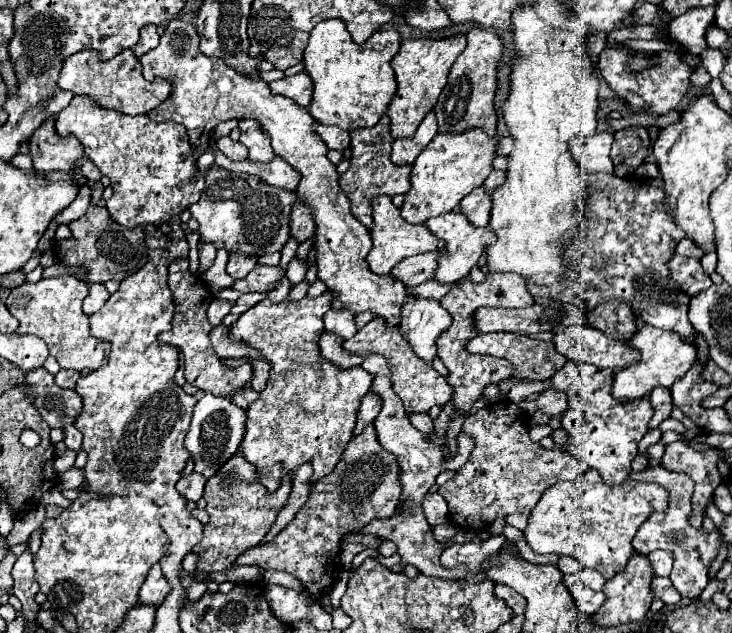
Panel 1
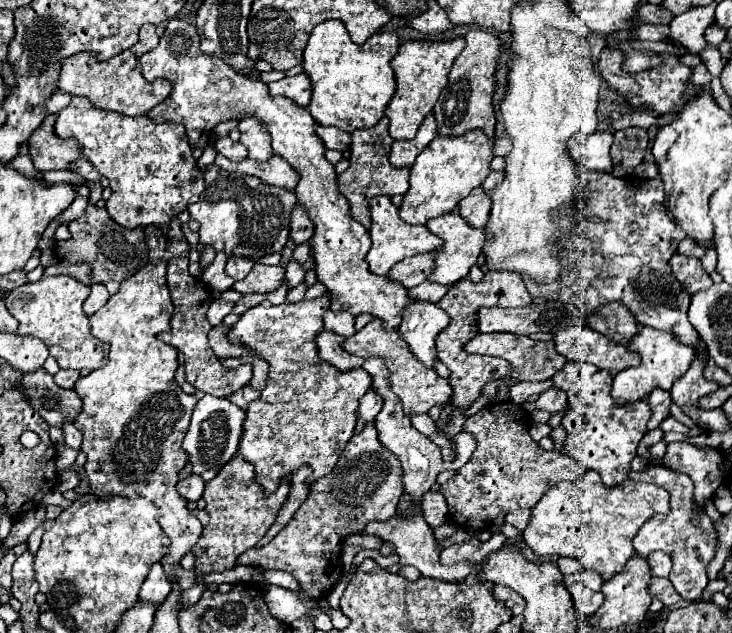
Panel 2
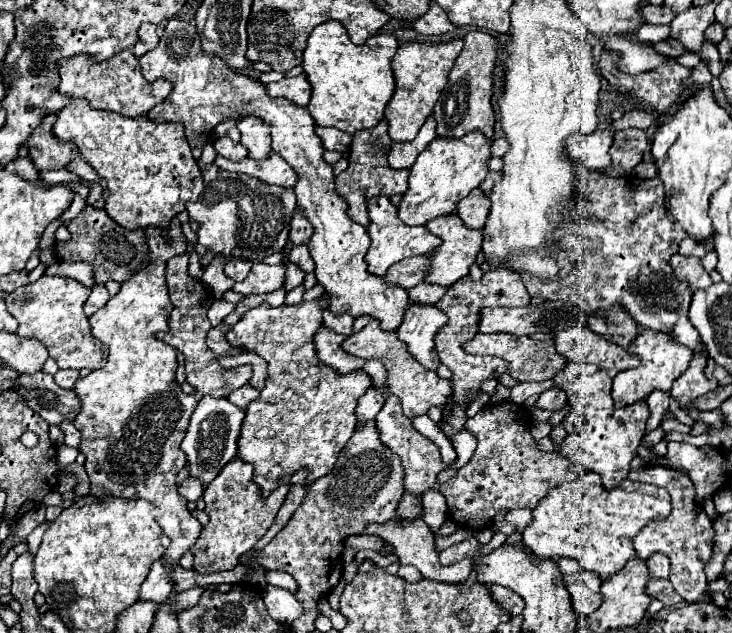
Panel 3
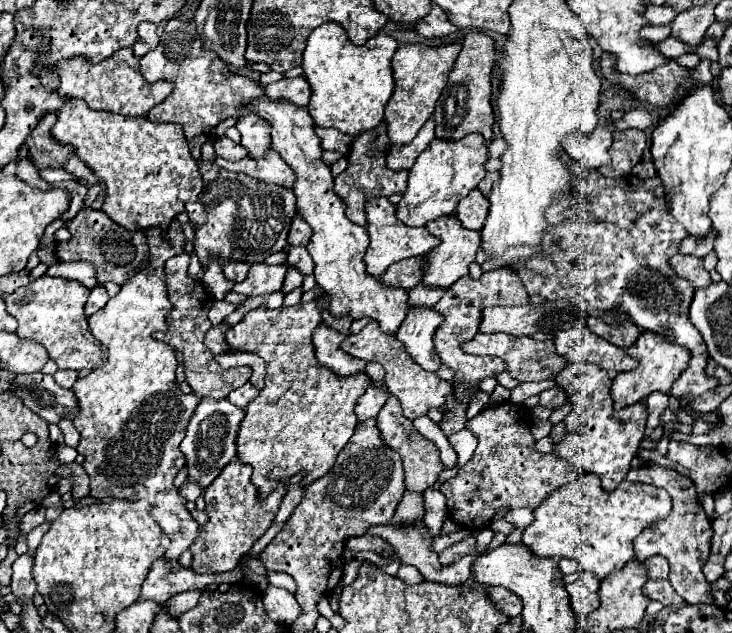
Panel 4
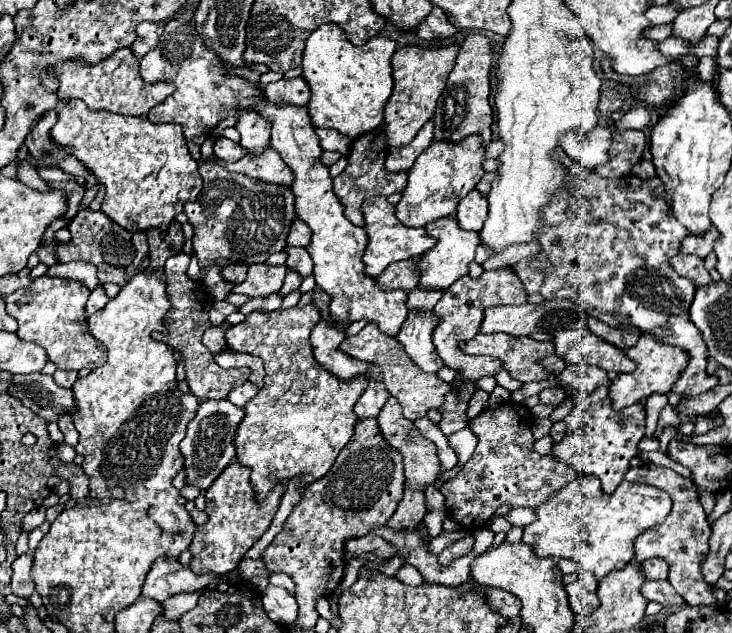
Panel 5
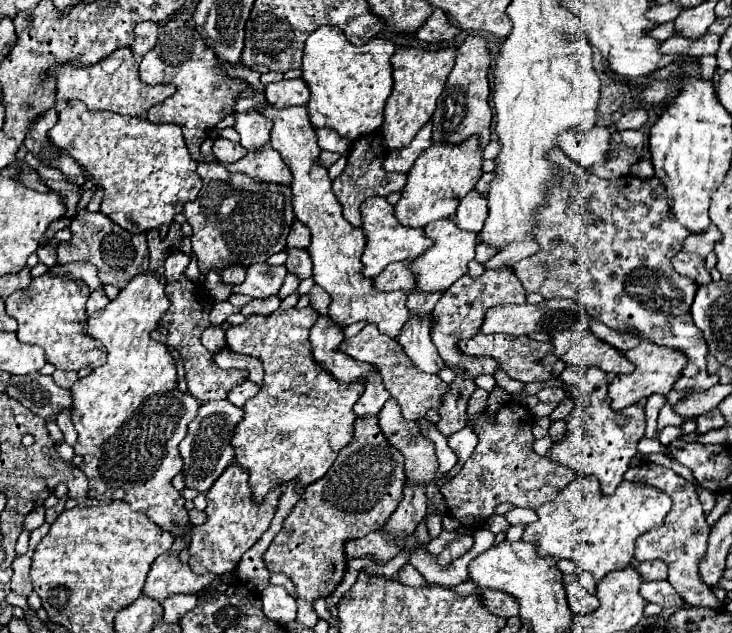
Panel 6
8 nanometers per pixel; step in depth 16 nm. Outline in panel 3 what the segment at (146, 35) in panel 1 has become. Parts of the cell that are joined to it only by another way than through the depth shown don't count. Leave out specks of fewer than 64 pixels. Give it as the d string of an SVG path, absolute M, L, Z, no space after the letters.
M144 24L138 34L140 34L140 40L132 46L132 52L140 58L140 56L144 56L146 52L158 45L159 37L156 34L156 26L154 24Z

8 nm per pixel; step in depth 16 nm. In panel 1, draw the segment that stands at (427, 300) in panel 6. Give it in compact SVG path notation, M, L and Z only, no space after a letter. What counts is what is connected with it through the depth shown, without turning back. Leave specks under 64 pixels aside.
M428 280L416 288L410 288L410 294L416 294L416 296L422 296L422 298L432 298L432 300L440 300L446 292L450 292L450 288L454 288L456 282L452 284L440 284L436 280Z

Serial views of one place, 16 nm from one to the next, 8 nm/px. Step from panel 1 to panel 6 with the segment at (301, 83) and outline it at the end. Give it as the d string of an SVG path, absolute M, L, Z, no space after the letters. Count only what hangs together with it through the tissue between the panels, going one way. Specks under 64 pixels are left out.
M302 78L294 80L280 80L266 86L266 100L270 104L276 104L276 108L282 106L306 106L310 100L310 88Z

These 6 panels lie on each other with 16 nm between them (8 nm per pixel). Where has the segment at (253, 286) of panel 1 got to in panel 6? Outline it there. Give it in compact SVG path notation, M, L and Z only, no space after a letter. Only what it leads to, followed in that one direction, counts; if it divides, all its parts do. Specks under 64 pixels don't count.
M252 264L246 272L246 280L236 284L232 292L248 294L252 298L268 298L278 294L286 276L286 266L270 266L270 264Z

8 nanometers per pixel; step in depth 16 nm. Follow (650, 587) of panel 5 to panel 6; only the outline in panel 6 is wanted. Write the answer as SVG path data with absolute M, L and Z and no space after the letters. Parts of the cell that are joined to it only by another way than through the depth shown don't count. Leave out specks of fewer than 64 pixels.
M668 580L644 582L640 586L640 594L648 602L656 602L662 608L676 608L676 606L682 606L684 604L684 600L680 600L680 594L676 594L676 590L668 584Z

